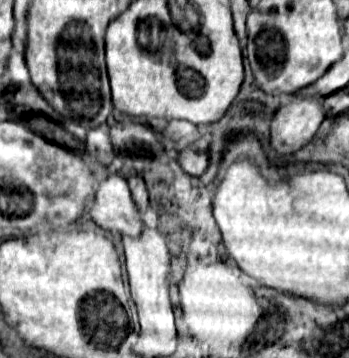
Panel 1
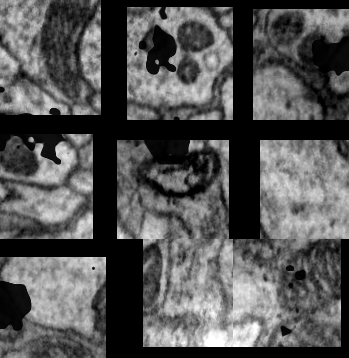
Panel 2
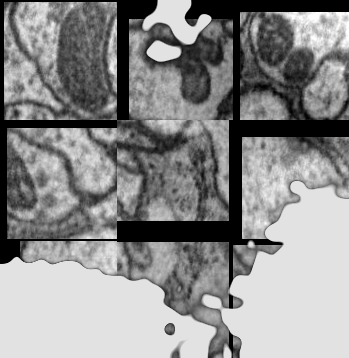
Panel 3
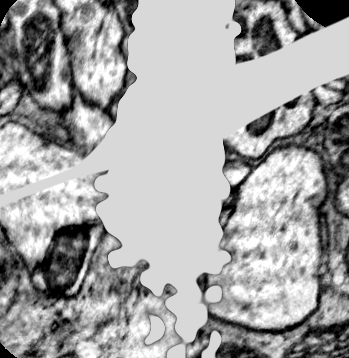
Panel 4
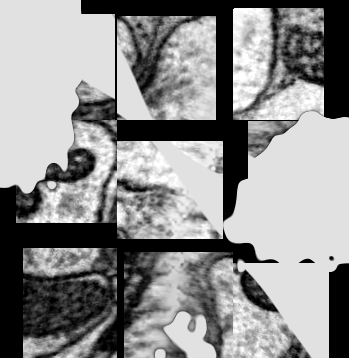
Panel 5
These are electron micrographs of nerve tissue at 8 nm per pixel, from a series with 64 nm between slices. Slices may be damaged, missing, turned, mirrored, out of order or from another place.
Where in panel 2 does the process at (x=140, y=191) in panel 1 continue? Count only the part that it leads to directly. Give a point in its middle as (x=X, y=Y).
(x=84, y=182)

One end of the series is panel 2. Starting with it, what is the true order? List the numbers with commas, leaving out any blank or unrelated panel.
2, 4, 3, 5, 1

